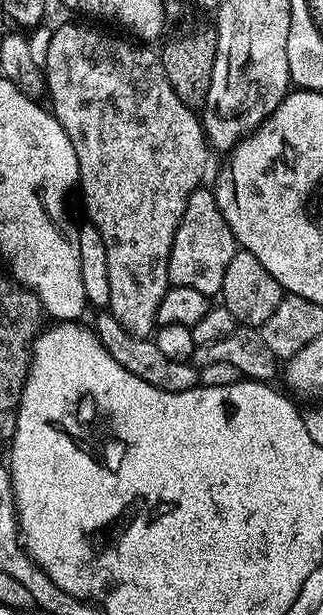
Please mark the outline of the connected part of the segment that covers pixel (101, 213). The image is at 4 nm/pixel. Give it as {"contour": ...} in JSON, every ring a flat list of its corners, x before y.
{"contour":[[66,22,54,30,50,43,46,46,46,79,45,93,50,94,49,109,56,121,64,128,68,140,72,140,72,148,76,148,76,164,78,165,77,185,82,186,82,206,86,209,89,225,100,232,104,240,104,252,108,252,108,292,110,293,109,313,133,338,150,338,156,329,160,300,164,300,166,291,170,289,168,276,168,260,172,252,172,240,176,236,176,228,180,224,180,216,184,216,184,204,188,204,188,196,203,185,202,177,206,174,206,150,208,139,203,131,199,115,181,102,180,97,172,90,164,72,164,64,157,49,146,44,125,42,122,38,113,38,102,30,93,30,90,26,81,26,78,22]]}

